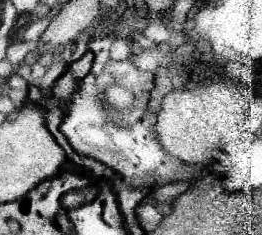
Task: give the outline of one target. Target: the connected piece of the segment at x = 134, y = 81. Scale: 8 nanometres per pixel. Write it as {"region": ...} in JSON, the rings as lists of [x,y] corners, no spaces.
{"region":[[[128,57],[124,61],[108,61],[102,75],[98,77],[98,85],[110,87],[110,85],[122,85],[134,95],[134,105],[124,111],[114,111],[116,121],[134,125],[136,121],[142,119],[142,115],[148,109],[150,101],[150,91],[154,89],[154,73],[142,71],[134,67],[134,59]]]}

